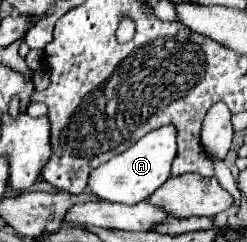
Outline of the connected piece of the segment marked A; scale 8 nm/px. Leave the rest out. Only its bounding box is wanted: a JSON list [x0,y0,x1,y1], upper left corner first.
[88,124,176,204]

